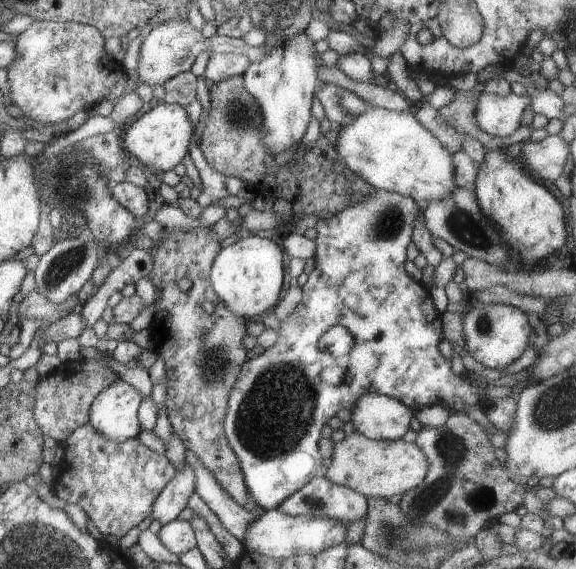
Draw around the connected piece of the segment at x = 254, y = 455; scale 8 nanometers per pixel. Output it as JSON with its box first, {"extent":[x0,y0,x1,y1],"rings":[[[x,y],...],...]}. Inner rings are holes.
{"extent":[223,188,487,511],"rings":[[[373,188],[373,192],[366,197],[366,200],[363,200],[362,203],[356,203],[354,206],[351,207],[346,207],[343,211],[340,211],[338,214],[335,214],[334,216],[330,216],[325,219],[319,219],[317,222],[317,225],[315,226],[317,230],[317,236],[316,239],[314,239],[314,242],[316,243],[316,254],[315,254],[315,268],[310,272],[308,275],[308,281],[301,286],[302,291],[303,291],[303,297],[302,297],[302,303],[299,304],[299,306],[294,310],[294,312],[291,312],[288,315],[288,318],[284,319],[281,321],[281,330],[279,331],[279,337],[278,341],[272,348],[269,350],[264,351],[264,354],[260,355],[257,358],[254,358],[253,360],[248,360],[246,361],[241,368],[241,373],[239,376],[239,379],[234,383],[234,388],[231,390],[231,393],[229,394],[229,399],[227,402],[227,413],[223,422],[223,427],[225,430],[225,435],[227,438],[227,441],[229,442],[229,445],[232,447],[232,450],[236,453],[236,456],[238,457],[238,460],[240,461],[240,466],[244,475],[244,480],[249,492],[249,500],[254,500],[257,504],[257,508],[263,509],[264,511],[269,511],[270,509],[277,509],[278,505],[284,500],[287,499],[289,496],[292,496],[296,491],[299,491],[305,484],[308,484],[313,478],[316,477],[322,477],[323,474],[325,473],[325,470],[323,468],[323,456],[320,454],[320,449],[319,449],[319,442],[321,441],[321,436],[320,436],[320,431],[322,428],[324,428],[324,425],[326,424],[327,420],[331,418],[332,416],[335,416],[336,412],[340,410],[341,408],[347,408],[350,409],[351,406],[360,398],[363,394],[368,394],[368,393],[378,393],[387,397],[392,397],[395,399],[398,399],[400,402],[403,402],[409,409],[412,409],[415,411],[416,409],[422,408],[422,407],[429,407],[432,405],[444,405],[448,410],[454,413],[463,413],[463,412],[457,412],[464,406],[464,404],[468,404],[468,406],[472,406],[475,404],[478,404],[482,410],[483,406],[487,405],[486,398],[480,398],[478,394],[478,390],[480,389],[478,385],[475,382],[471,381],[471,378],[468,376],[465,376],[464,374],[461,376],[455,376],[452,373],[452,367],[450,362],[448,360],[445,360],[442,354],[440,353],[440,350],[438,349],[438,344],[440,341],[443,340],[443,330],[442,330],[442,317],[445,316],[443,315],[438,309],[435,308],[434,304],[432,303],[431,295],[429,292],[429,289],[422,284],[422,282],[416,282],[416,280],[413,280],[408,273],[406,273],[406,270],[404,269],[404,264],[408,258],[406,257],[406,247],[408,244],[410,244],[411,240],[411,234],[413,231],[413,222],[419,217],[419,214],[423,214],[423,204],[417,204],[412,200],[410,197],[405,197],[404,195],[399,195],[398,193],[391,193],[385,190],[378,190]],[[336,325],[342,325],[350,334],[353,336],[354,339],[354,344],[352,345],[352,348],[350,349],[350,352],[347,354],[346,357],[341,357],[341,358],[336,358],[336,359],[329,359],[326,355],[326,351],[324,348],[321,346],[319,340],[320,337],[330,328]],[[329,361],[331,361],[332,364],[334,365],[340,365],[344,366],[348,369],[348,374],[346,377],[346,380],[340,384],[340,386],[332,386],[329,384],[326,384],[325,382],[322,382],[322,379],[320,378],[320,372],[322,372],[322,369],[326,366],[329,365]]]}

